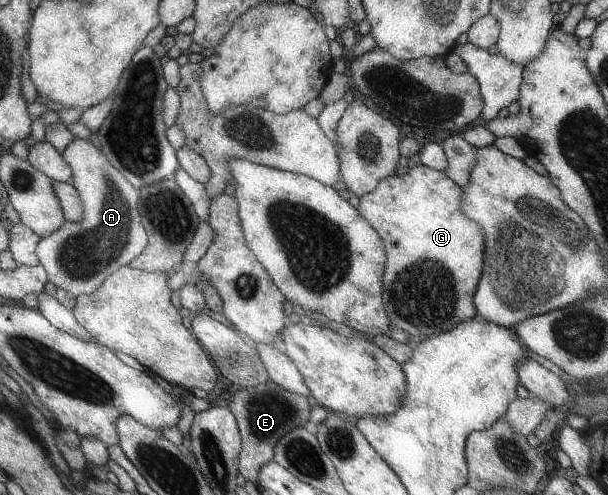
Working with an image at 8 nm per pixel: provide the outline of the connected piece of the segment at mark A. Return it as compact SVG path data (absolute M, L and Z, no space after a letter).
M74 140L63 153L66 162L73 167L74 178L72 184L77 188L84 204L84 220L72 222L66 220L62 228L44 237L37 247L41 265L46 268L49 281L65 295L73 297L98 294L106 280L116 273L116 270L132 263L149 246L149 232L140 218L138 204L140 204L140 189L136 188L124 176L124 172L114 167L101 149L86 140Z

